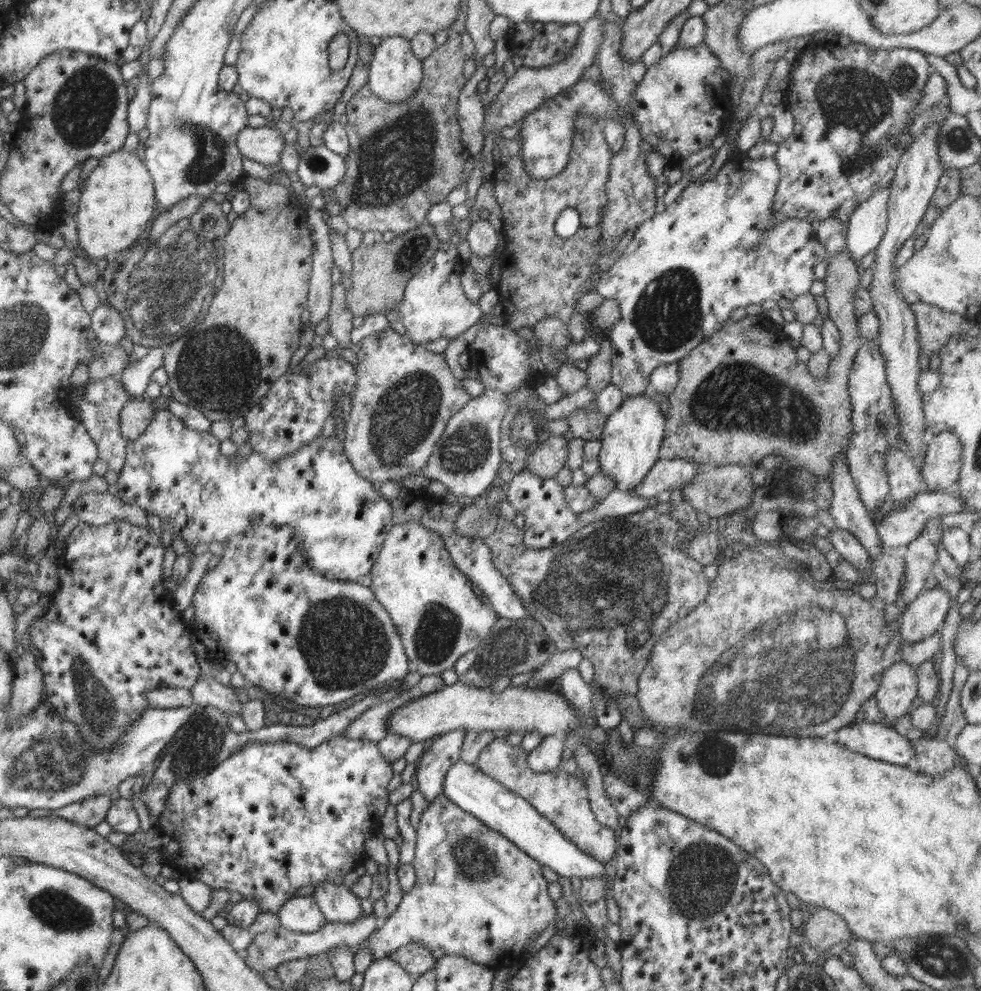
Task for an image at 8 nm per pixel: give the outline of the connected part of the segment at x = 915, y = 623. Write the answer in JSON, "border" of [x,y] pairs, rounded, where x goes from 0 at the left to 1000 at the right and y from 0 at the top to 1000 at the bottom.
{"border":[[[961,592],[942,594],[918,619],[919,646],[928,650],[950,642],[962,630],[968,608],[968,600]]]}

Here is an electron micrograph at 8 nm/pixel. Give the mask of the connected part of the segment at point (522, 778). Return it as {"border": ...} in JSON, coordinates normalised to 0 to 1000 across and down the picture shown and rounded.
{"border":[[[507,742],[506,745],[493,755],[492,759],[489,759],[483,772],[499,786],[506,787],[506,789],[512,791],[515,797],[529,801],[533,806],[536,806],[547,817],[548,821],[556,823],[579,849],[585,851],[593,860],[616,871],[623,868],[623,866],[627,864],[629,858],[628,844],[624,836],[614,834],[614,831],[608,827],[607,821],[601,815],[596,791],[589,787],[589,785],[585,785],[585,783],[571,776],[566,776],[565,778],[557,780],[546,780],[538,774],[537,765],[538,760],[532,758],[532,753],[520,753],[517,747]]]}

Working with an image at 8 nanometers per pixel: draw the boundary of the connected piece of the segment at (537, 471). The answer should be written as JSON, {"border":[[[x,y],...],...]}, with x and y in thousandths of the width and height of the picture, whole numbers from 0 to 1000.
{"border":[[[564,439],[555,446],[548,446],[536,462],[539,475],[554,483],[566,481],[578,470],[578,447],[574,440]]]}

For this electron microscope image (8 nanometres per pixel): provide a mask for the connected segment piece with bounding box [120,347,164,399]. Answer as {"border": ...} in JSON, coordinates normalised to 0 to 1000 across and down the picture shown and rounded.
{"border":[[[152,351],[149,359],[144,363],[137,362],[122,376],[123,388],[133,400],[146,403],[157,373],[163,369],[167,369],[167,352]]]}

